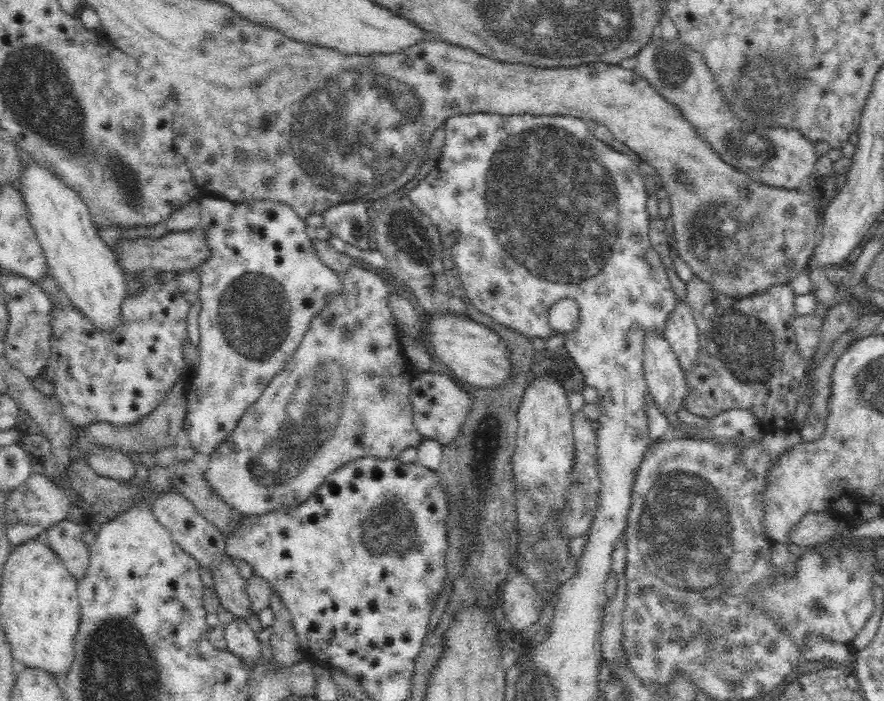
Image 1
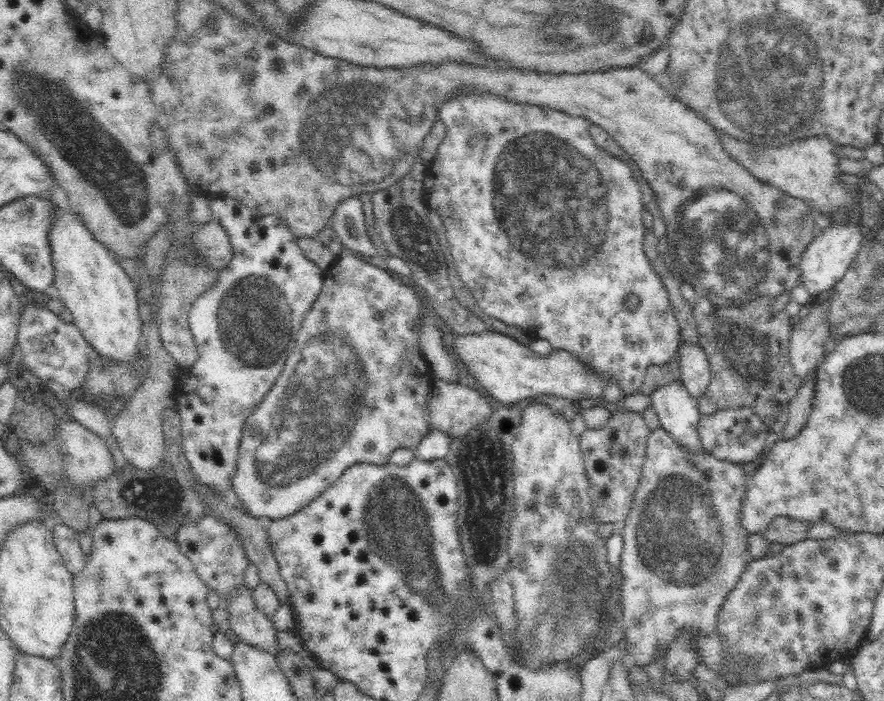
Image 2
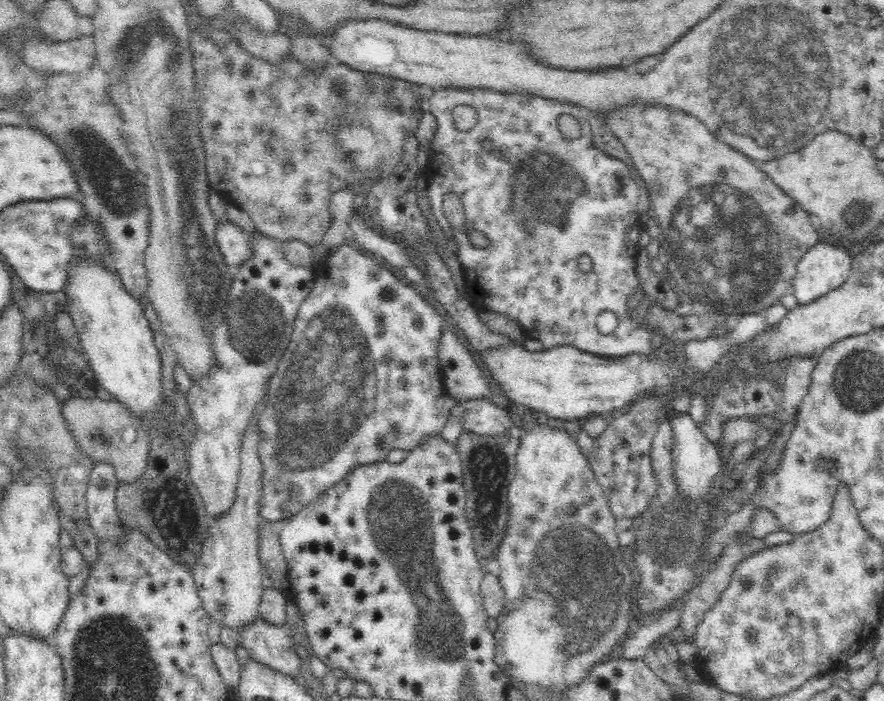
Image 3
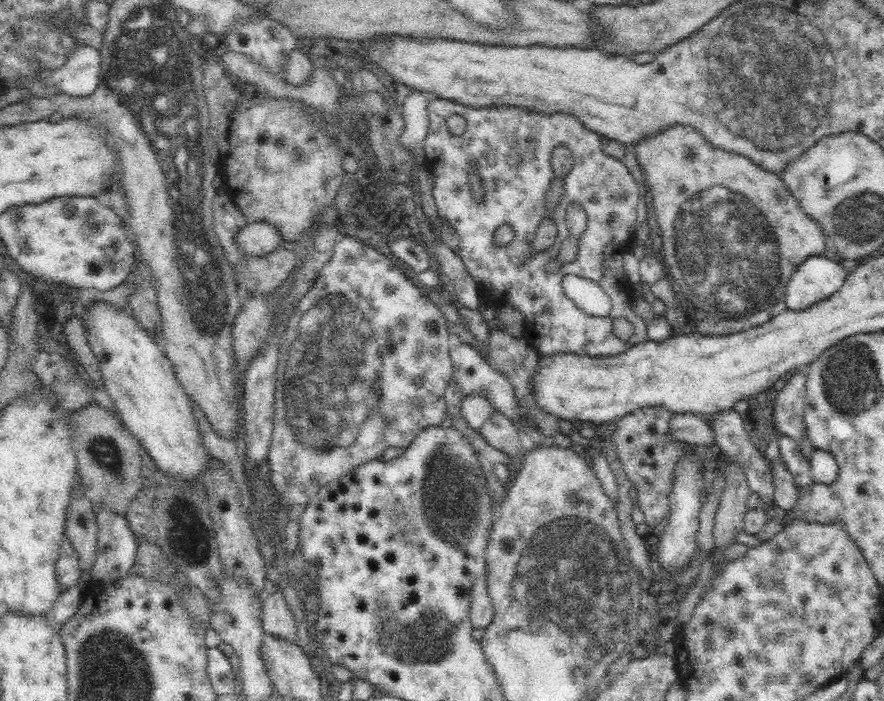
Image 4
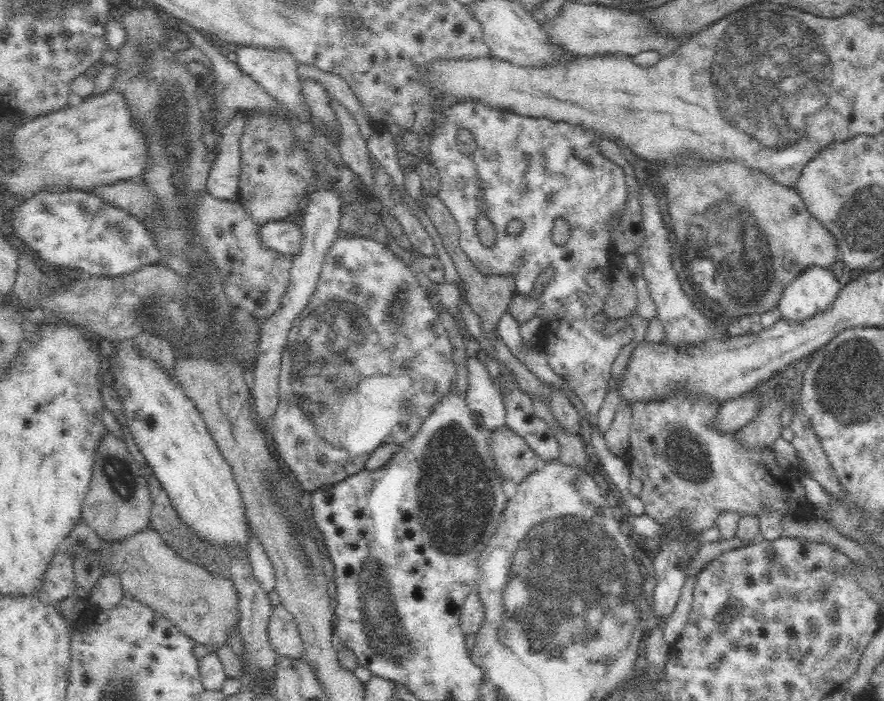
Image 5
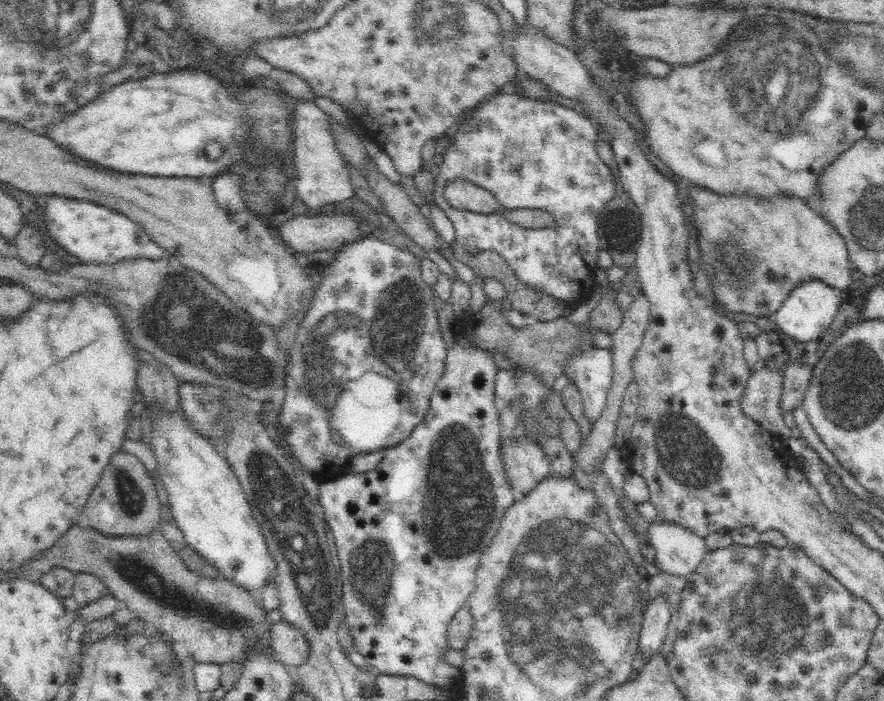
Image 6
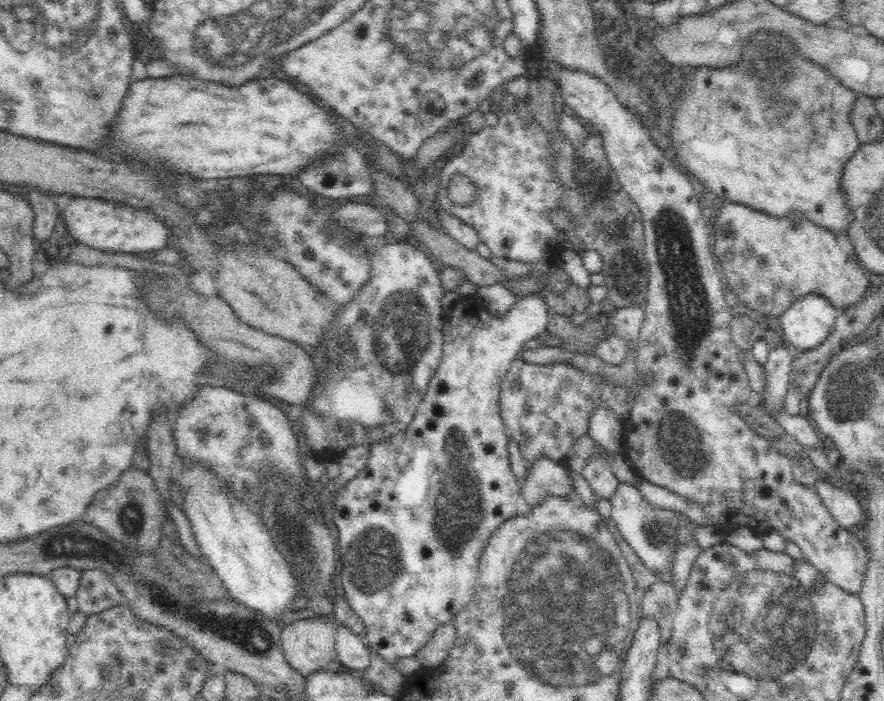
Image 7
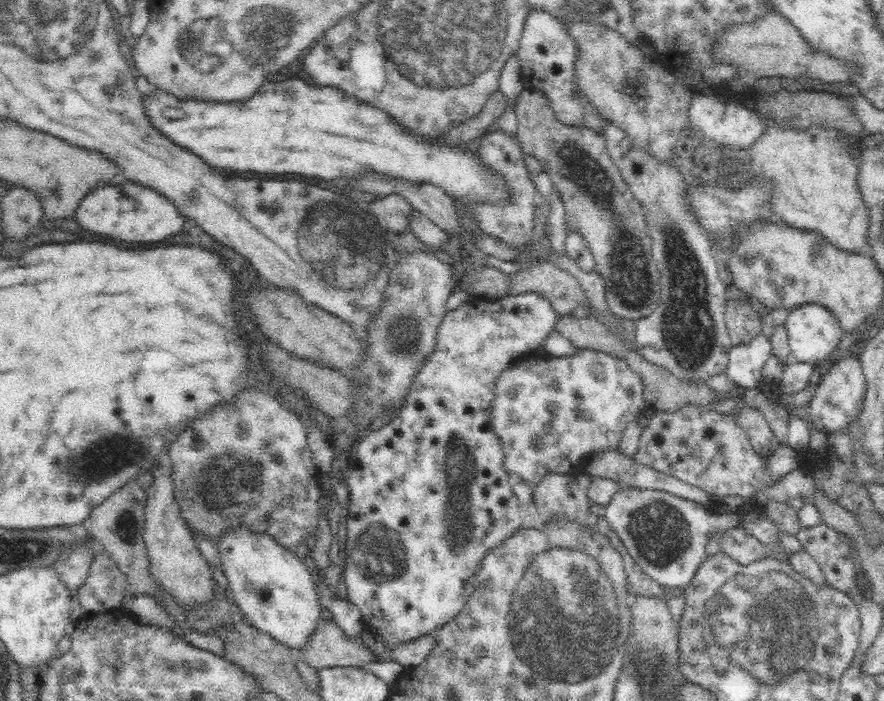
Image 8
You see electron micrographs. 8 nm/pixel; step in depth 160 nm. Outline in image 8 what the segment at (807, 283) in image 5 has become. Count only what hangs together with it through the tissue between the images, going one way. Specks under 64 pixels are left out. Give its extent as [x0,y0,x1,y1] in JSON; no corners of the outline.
[785,303,843,363]

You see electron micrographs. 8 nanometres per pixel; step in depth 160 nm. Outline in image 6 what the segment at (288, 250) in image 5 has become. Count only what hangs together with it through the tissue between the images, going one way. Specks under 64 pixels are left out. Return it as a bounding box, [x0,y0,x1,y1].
[273,212,360,252]

